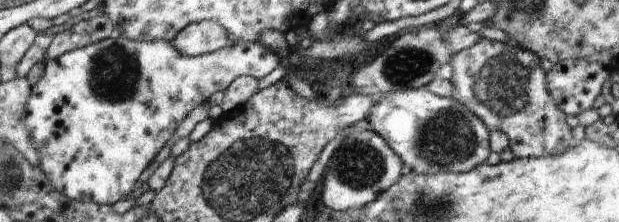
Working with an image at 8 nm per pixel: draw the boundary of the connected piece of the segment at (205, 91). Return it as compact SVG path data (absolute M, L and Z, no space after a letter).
M124 37L107 38L103 41L98 41L85 47L68 51L54 60L45 60L44 74L38 82L32 87L31 96L28 97L26 106L26 120L24 126L31 134L32 142L35 142L36 150L39 150L40 167L42 172L46 173L48 180L54 190L62 192L66 198L70 200L82 200L82 202L97 202L101 205L113 205L118 200L130 197L130 192L134 190L140 174L144 172L144 168L152 162L152 158L160 152L160 148L166 144L166 140L172 136L172 132L178 128L178 124L196 108L205 101L208 101L210 96L218 90L224 91L235 78L240 75L250 75L258 80L270 74L282 61L266 46L257 42L238 42L238 44L230 43L220 50L203 54L200 56L184 56L172 46L171 42L166 40L156 40L156 42L138 42L138 40L128 40Z

